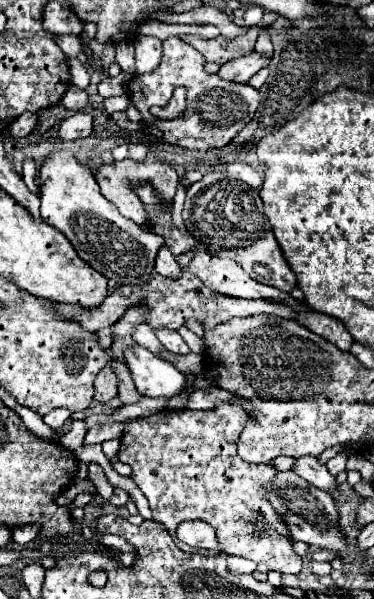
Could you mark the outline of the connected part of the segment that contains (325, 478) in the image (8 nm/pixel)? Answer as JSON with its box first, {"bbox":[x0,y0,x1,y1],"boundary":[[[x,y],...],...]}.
{"bbox":[292,455,338,497],"boundary":[[[304,455],[304,457],[298,457],[294,467],[292,467],[302,479],[306,479],[308,483],[312,483],[314,487],[320,487],[324,491],[330,491],[332,497],[338,495],[338,485],[334,481],[334,475],[328,473],[326,465],[322,465],[318,461],[318,457],[314,455]]]}

